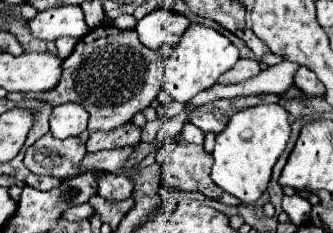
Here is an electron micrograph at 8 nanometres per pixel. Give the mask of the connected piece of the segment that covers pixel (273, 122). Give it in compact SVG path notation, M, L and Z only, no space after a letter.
M261 104L237 112L215 140L211 180L241 202L253 204L267 190L271 168L285 150L289 134L291 126L287 122L287 112L279 104Z

